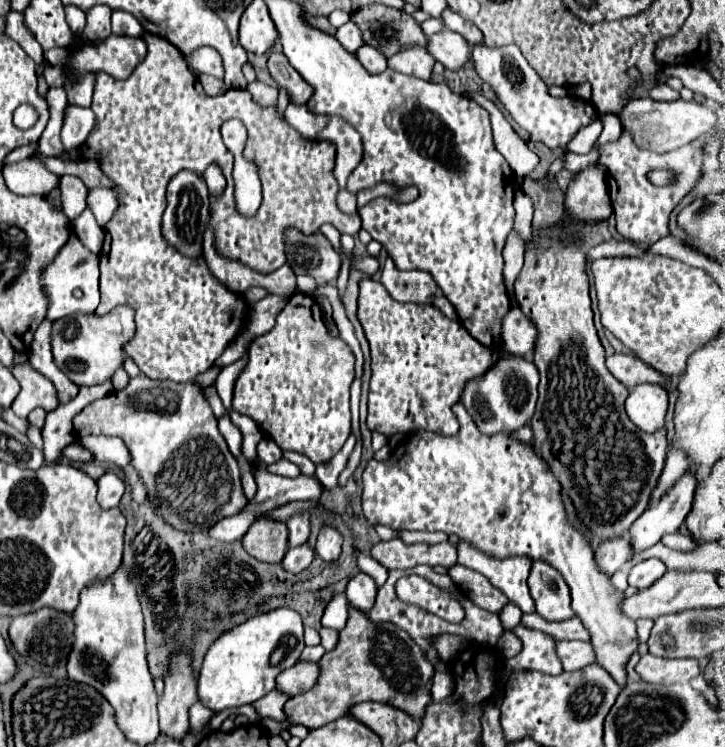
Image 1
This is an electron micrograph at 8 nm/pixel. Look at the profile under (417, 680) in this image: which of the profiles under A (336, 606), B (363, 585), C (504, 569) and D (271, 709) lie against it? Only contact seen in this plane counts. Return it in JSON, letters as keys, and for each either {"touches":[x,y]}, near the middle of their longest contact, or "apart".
{"A":{"touches":[345,621]},"B":{"touches":[359,610]},"C":"apart","D":{"touches":[283,712]}}

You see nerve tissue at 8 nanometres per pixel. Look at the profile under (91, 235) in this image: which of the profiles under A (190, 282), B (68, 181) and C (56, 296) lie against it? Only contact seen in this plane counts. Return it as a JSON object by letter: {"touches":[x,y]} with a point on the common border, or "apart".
{"A":{"touches":[103,240]},"B":{"touches":[79,215]},"C":{"touches":[84,245]}}

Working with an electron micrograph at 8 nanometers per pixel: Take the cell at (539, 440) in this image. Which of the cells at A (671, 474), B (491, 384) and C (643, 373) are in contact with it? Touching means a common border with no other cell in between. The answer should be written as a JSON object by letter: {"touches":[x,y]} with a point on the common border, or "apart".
{"A":{"touches":[658,478]},"B":{"touches":[537,387]},"C":{"touches":[614,375]}}

